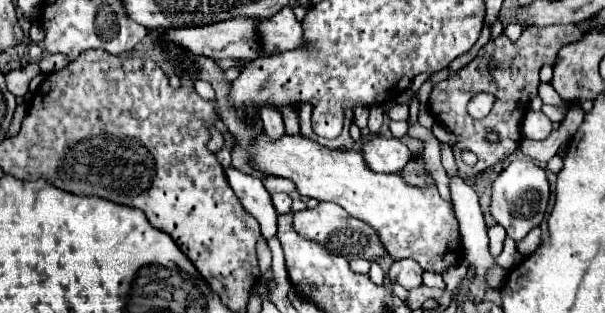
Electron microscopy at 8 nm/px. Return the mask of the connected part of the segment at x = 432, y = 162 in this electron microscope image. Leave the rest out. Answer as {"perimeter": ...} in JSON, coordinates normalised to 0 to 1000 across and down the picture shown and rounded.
{"perimeter":[[[676,377],[673,390],[676,396],[674,428],[696,447],[701,460],[698,482],[699,511],[711,556],[721,575],[726,620],[734,639],[740,639],[747,652],[740,565],[729,521],[726,450],[712,415],[701,409],[691,390],[679,393]]]}

